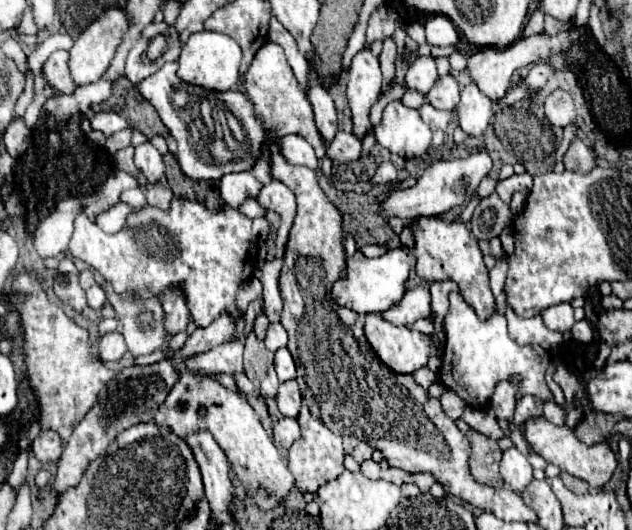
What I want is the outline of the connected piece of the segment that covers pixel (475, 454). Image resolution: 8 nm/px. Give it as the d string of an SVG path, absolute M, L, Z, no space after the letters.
M456 420L456 426L470 440L470 446L472 446L470 462L468 462L472 478L480 484L500 488L502 478L500 478L500 472L498 472L498 464L500 464L500 458L502 458L502 450L498 448L498 444L494 440L490 440L488 436L472 430L462 420Z

